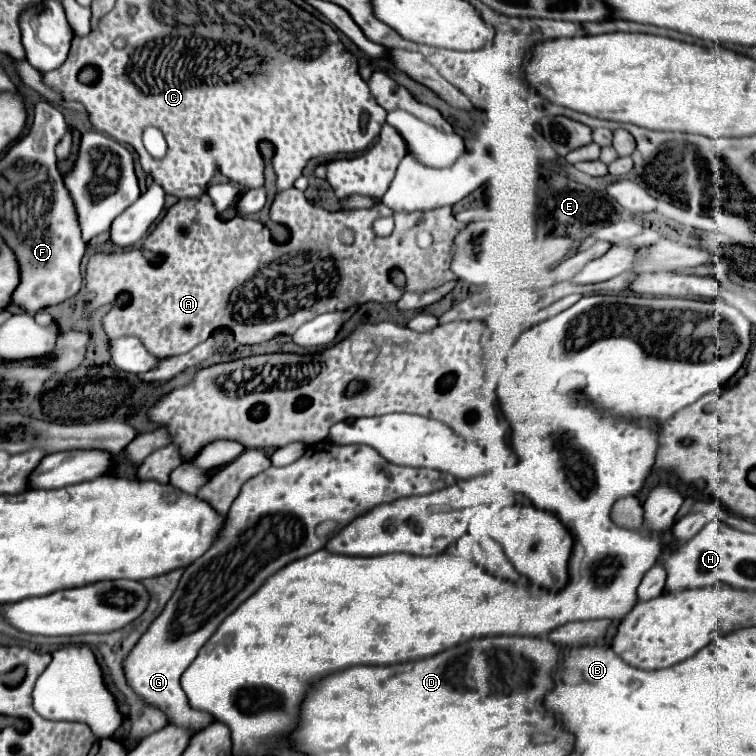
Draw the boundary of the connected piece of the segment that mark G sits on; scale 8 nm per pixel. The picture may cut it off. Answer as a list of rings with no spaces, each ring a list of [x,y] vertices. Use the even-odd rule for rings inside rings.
[[[330,440],[308,446],[304,456],[290,466],[270,466],[260,472],[260,476],[254,476],[242,486],[210,550],[184,570],[178,588],[162,614],[148,626],[132,652],[124,658],[122,670],[128,686],[144,704],[164,710],[168,724],[182,726],[192,734],[208,728],[214,722],[214,716],[190,706],[180,686],[180,678],[220,622],[252,596],[268,576],[292,560],[324,548],[330,532],[340,532],[356,516],[382,502],[428,494],[454,482],[452,476],[428,468],[390,464],[388,472],[388,460],[374,448],[364,444],[340,446]]]

